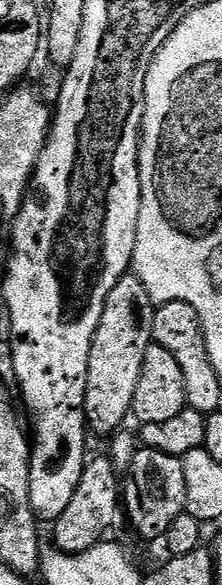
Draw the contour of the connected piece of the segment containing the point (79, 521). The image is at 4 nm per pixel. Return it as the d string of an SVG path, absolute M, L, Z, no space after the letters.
M91 457L87 461L86 471L80 476L80 484L76 484L76 493L72 496L72 504L68 504L68 508L64 508L64 512L52 526L52 530L54 530L52 542L59 550L63 550L65 554L79 554L107 537L106 530L113 528L118 514L120 518L120 507L124 502L124 490L120 485L120 474L118 478L117 473L119 474L119 471L109 457Z

